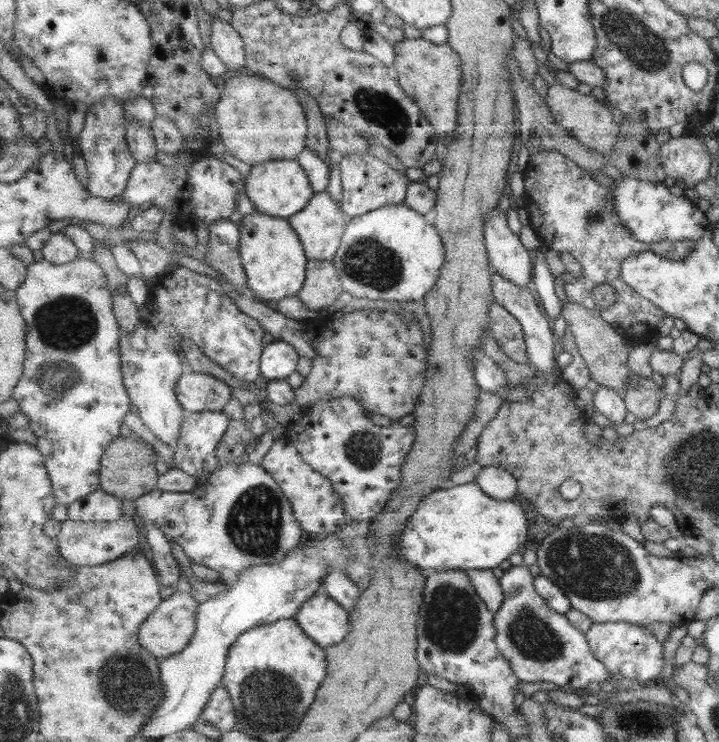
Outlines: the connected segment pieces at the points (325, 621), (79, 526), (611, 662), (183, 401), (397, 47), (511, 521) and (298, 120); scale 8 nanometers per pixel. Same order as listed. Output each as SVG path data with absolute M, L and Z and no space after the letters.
M324 591L309 598L295 620L307 636L325 650L343 642L349 634L349 614Z
M131 515L114 521L74 521L67 518L61 523L56 536L60 553L68 562L75 565L97 566L118 560L128 552L141 550L141 536L137 530L137 521Z
M594 622L586 633L586 638L591 651L607 665L611 673L620 673L633 680L652 684L667 663L663 660L663 643L647 627L627 622Z
M187 369L175 385L175 394L181 406L189 413L221 411L233 398L231 387L211 374L197 374Z
M412 38L393 44L395 61L393 67L398 70L398 81L403 91L418 104L426 114L430 124L436 129L438 142L449 143L455 140L459 132L459 103L463 92L462 58L447 42L439 44L421 38Z
M471 481L426 496L398 536L394 553L402 561L418 566L421 574L486 570L497 568L516 552L525 550L527 540L529 520L519 501L493 498L478 483Z
M243 71L226 79L225 92L216 106L216 122L221 140L231 152L229 158L240 165L297 161L307 147L308 121L298 95L259 74Z

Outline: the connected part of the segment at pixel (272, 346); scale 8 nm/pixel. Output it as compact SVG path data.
M273 340L262 352L262 382L289 378L297 370L301 355L289 342Z

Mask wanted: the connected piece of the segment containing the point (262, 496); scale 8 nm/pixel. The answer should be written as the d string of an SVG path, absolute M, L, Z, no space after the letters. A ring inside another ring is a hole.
M241 463L225 465L207 479L202 487L191 492L167 492L159 488L136 499L132 508L147 520L153 521L166 536L178 543L190 560L217 571L225 586L237 584L239 576L250 566L277 564L298 548L307 537L302 524L294 515L294 507L280 484L262 464Z

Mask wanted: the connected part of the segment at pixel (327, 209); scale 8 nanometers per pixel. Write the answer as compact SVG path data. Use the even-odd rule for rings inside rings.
M316 191L309 204L301 212L288 218L291 227L299 236L306 255L310 259L333 261L338 253L343 234L348 224L348 218L343 212L340 203L329 196L327 191Z

